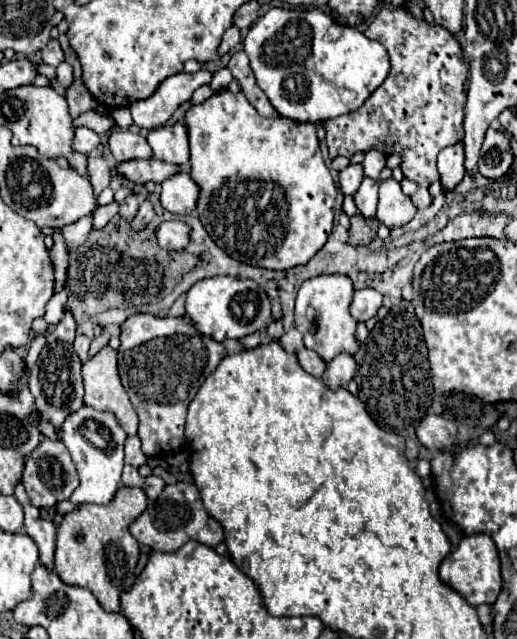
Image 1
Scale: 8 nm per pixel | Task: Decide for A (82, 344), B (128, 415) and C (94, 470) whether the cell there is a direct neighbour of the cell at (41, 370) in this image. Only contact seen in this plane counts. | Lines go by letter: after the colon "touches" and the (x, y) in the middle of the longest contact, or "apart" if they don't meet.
A: touches (75, 351)
B: touches (82, 384)
C: touches (69, 415)

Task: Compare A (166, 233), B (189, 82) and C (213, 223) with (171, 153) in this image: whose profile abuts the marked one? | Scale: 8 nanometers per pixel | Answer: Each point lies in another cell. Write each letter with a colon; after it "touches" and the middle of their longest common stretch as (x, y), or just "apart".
A: apart
B: touches (158, 126)
C: touches (188, 143)

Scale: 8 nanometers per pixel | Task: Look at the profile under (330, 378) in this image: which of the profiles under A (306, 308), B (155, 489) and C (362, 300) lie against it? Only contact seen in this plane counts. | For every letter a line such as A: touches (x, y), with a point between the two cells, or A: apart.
A: touches (338, 354)
B: apart
C: apart

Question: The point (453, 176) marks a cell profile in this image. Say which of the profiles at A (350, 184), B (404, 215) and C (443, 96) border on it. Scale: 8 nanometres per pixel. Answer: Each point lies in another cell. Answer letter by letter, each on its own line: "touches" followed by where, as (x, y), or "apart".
A: apart
B: apart
C: touches (439, 153)

